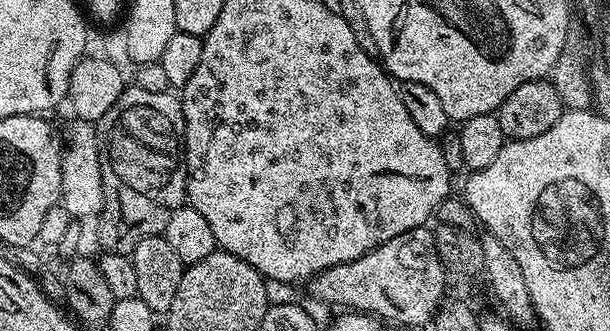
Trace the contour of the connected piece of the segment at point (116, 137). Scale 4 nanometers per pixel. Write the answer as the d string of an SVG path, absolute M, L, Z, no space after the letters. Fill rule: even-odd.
M133 86L127 87L112 110L96 121L104 186L104 206L96 223L105 251L129 256L136 242L163 235L168 218L187 203L184 148L179 136L185 130L182 101L173 91L152 94Z

